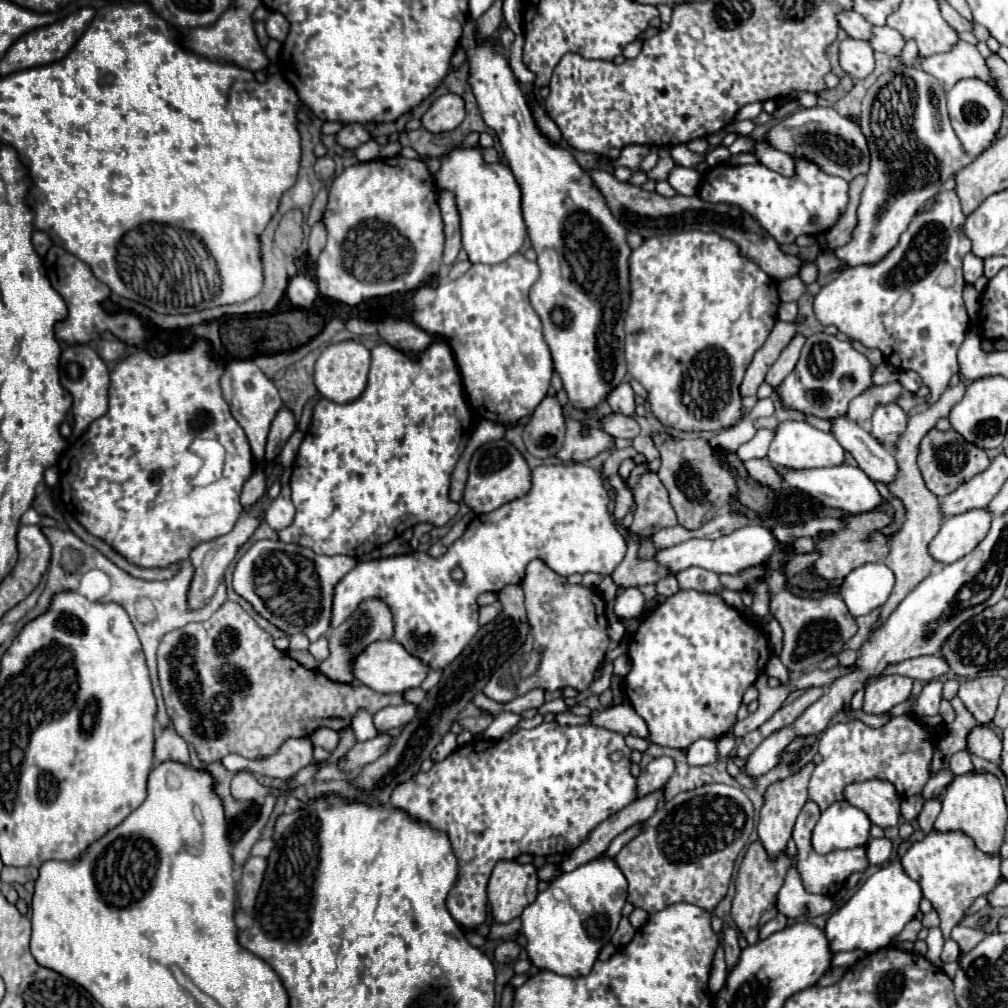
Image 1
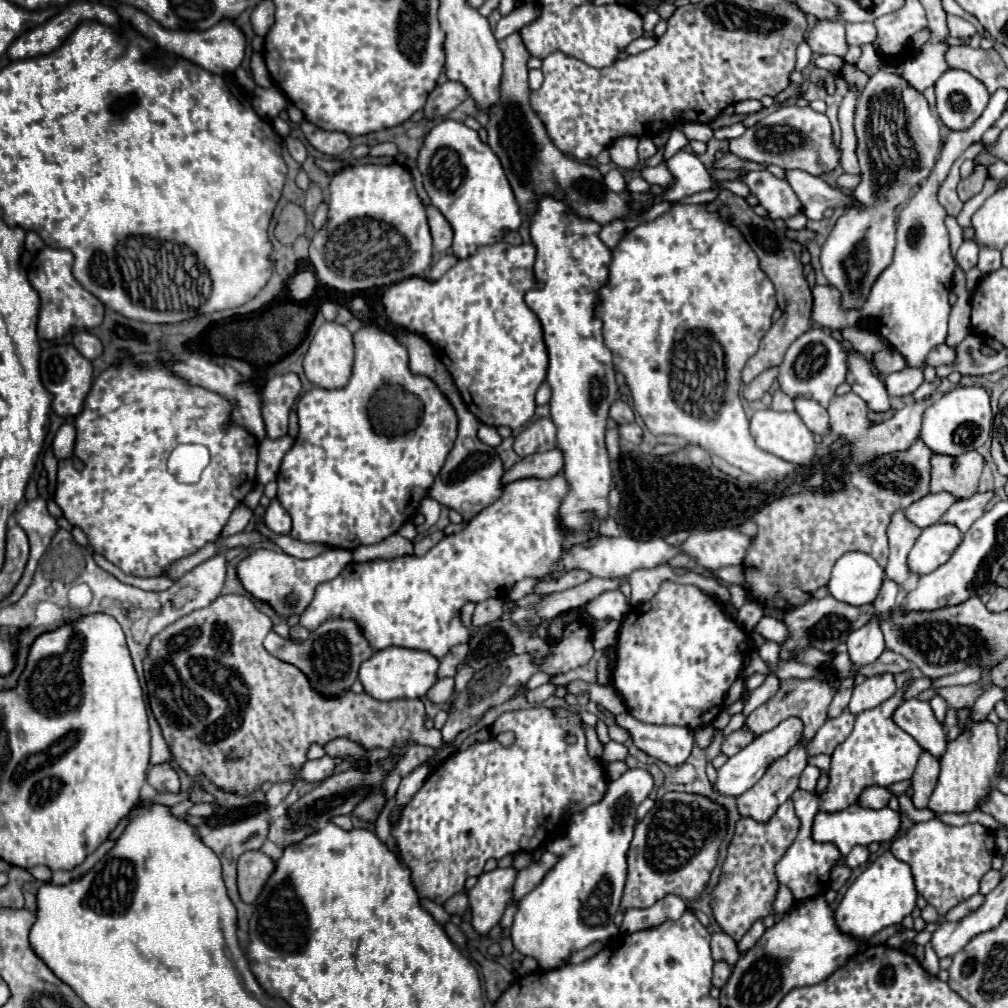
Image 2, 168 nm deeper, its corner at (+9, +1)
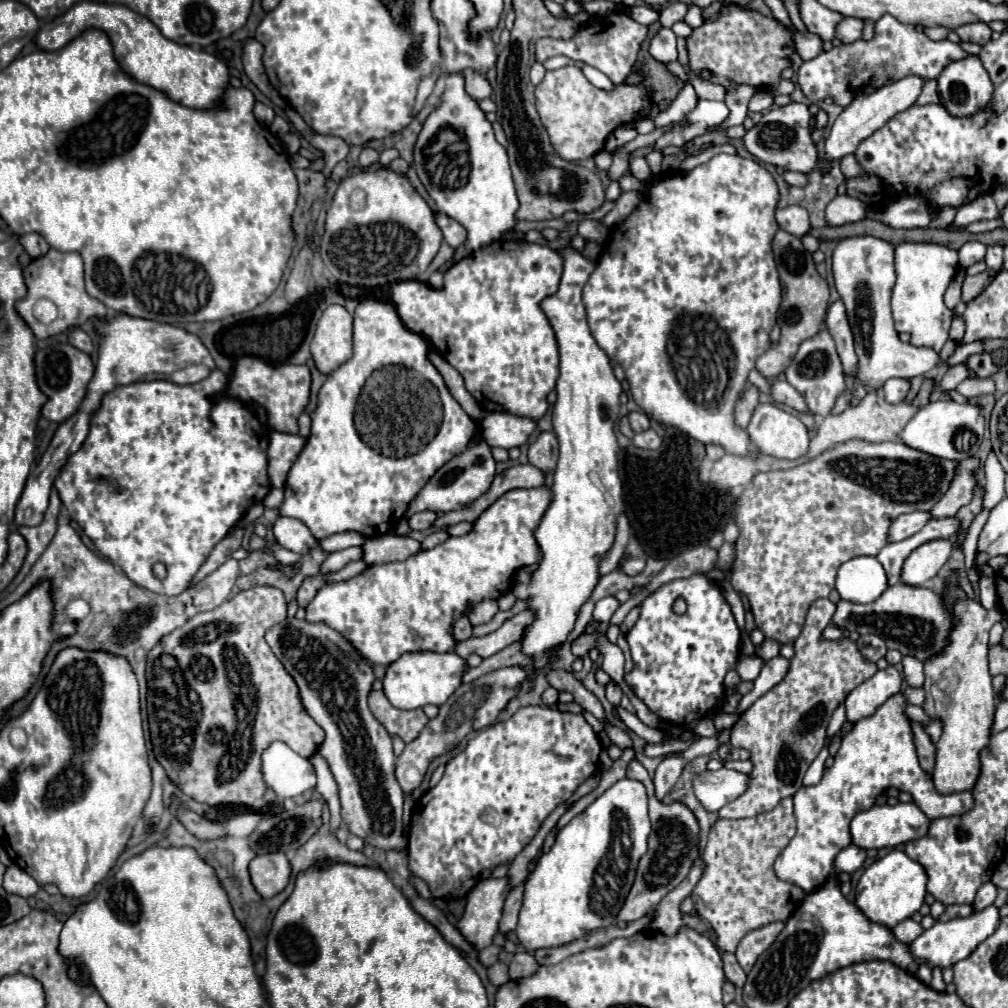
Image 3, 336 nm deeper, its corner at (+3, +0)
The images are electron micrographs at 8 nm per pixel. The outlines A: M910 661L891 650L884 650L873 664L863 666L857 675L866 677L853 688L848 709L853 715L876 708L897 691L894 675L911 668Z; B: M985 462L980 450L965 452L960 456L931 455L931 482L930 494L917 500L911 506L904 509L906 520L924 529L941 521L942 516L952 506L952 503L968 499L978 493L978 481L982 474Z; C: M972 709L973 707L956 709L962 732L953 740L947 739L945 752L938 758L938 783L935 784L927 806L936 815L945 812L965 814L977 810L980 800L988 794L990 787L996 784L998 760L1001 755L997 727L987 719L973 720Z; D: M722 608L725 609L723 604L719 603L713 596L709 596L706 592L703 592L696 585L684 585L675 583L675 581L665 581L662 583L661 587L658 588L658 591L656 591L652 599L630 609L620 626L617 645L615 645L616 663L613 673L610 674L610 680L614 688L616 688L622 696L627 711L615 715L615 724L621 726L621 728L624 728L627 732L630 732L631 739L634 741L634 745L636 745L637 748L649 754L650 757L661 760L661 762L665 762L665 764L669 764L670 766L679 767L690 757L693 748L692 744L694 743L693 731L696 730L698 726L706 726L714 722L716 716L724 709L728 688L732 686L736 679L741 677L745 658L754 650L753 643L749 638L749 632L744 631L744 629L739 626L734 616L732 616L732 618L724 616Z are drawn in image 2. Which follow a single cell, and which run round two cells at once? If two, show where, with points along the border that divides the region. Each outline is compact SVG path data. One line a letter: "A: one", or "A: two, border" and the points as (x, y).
A: two, border (893, 675), (885, 671), (866, 677)
B: two, border (931, 493), (948, 491), (957, 500)
C: one
D: two, border (626, 711), (646, 723), (683, 725), (692, 731)

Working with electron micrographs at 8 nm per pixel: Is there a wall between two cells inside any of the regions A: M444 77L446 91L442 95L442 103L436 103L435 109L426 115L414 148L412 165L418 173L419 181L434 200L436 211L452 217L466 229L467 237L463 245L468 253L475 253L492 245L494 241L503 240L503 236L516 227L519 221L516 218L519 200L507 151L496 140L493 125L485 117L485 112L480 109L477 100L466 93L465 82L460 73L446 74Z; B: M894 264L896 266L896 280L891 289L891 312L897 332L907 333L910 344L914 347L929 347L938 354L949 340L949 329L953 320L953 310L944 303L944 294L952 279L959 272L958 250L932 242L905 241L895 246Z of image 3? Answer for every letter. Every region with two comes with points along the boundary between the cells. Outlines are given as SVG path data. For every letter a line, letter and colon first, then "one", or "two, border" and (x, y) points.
A: one
B: one

